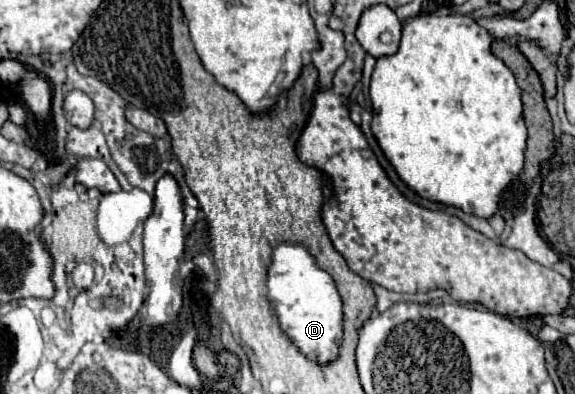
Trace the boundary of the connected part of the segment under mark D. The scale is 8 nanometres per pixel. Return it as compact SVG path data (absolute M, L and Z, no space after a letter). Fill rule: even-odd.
M277 245L267 277L267 297L275 305L275 313L281 329L291 341L319 363L327 363L337 357L341 335L343 335L343 311L341 299L329 273L319 269L313 257L301 245Z

